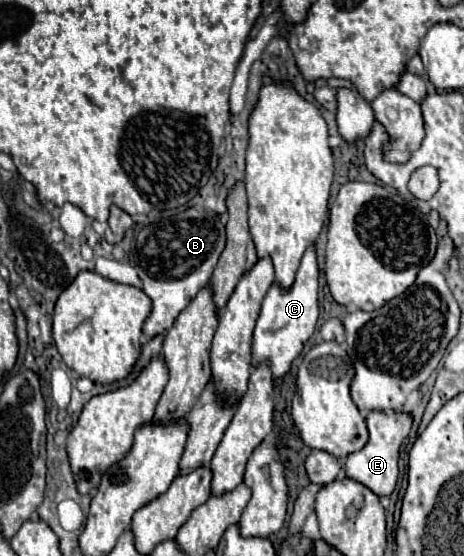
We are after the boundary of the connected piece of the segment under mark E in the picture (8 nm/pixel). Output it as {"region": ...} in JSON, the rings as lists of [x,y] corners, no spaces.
{"region":[[[370,411],[366,415],[370,439],[368,443],[356,451],[350,453],[346,459],[346,475],[350,479],[360,481],[368,489],[372,489],[376,495],[390,495],[396,487],[398,479],[398,451],[402,441],[408,437],[410,427],[412,427],[412,415],[402,413],[402,411]]]}

